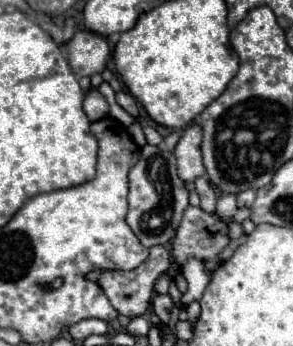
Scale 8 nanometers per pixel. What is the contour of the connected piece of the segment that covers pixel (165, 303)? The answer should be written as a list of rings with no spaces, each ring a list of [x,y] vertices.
[[[165,294],[165,296],[155,296],[153,302],[151,302],[151,308],[153,308],[153,312],[161,318],[161,322],[167,324],[167,322],[169,322],[171,308],[173,308],[173,300],[171,300],[169,294]]]

